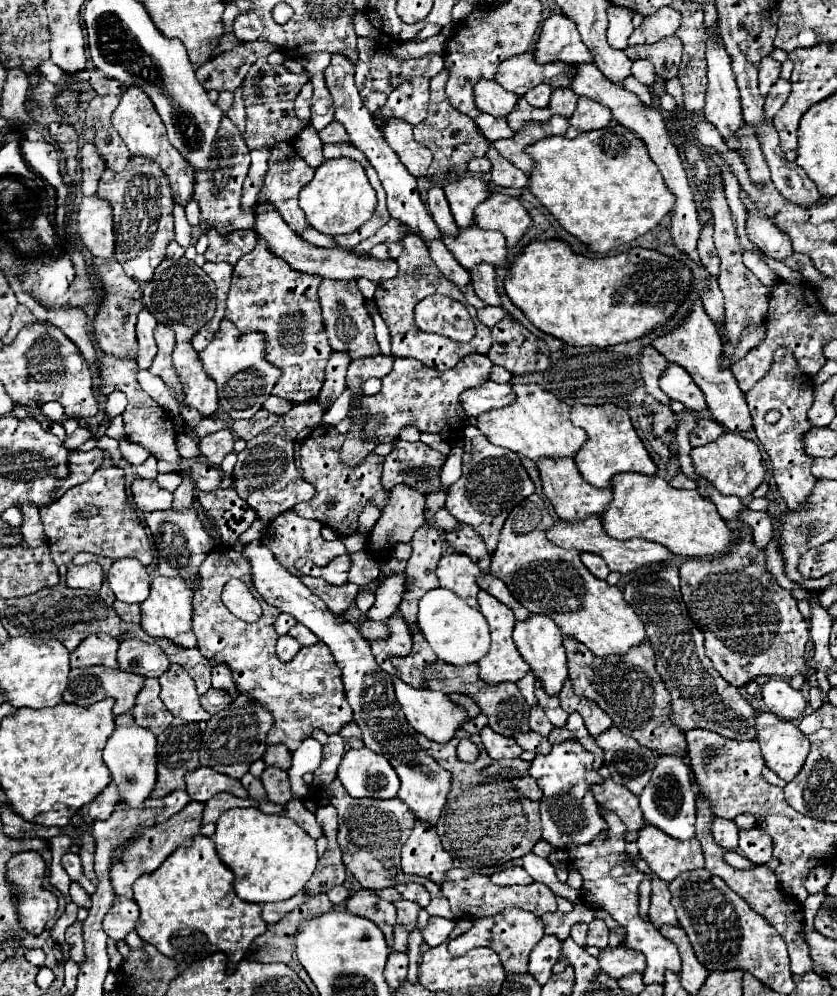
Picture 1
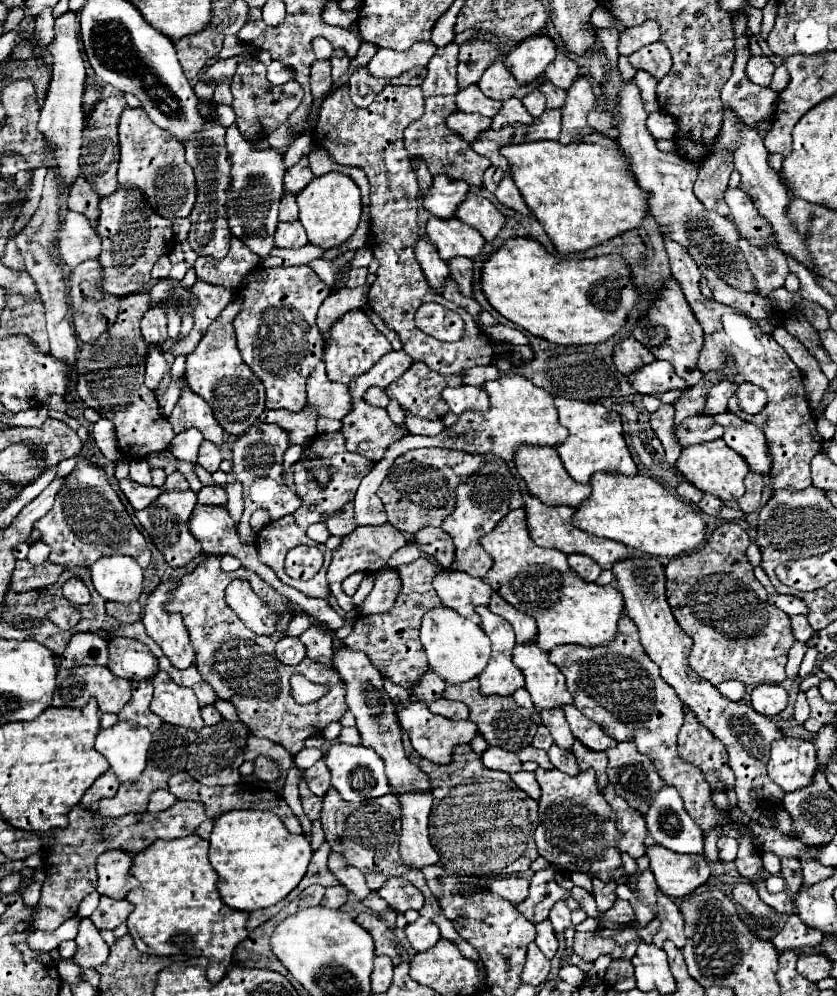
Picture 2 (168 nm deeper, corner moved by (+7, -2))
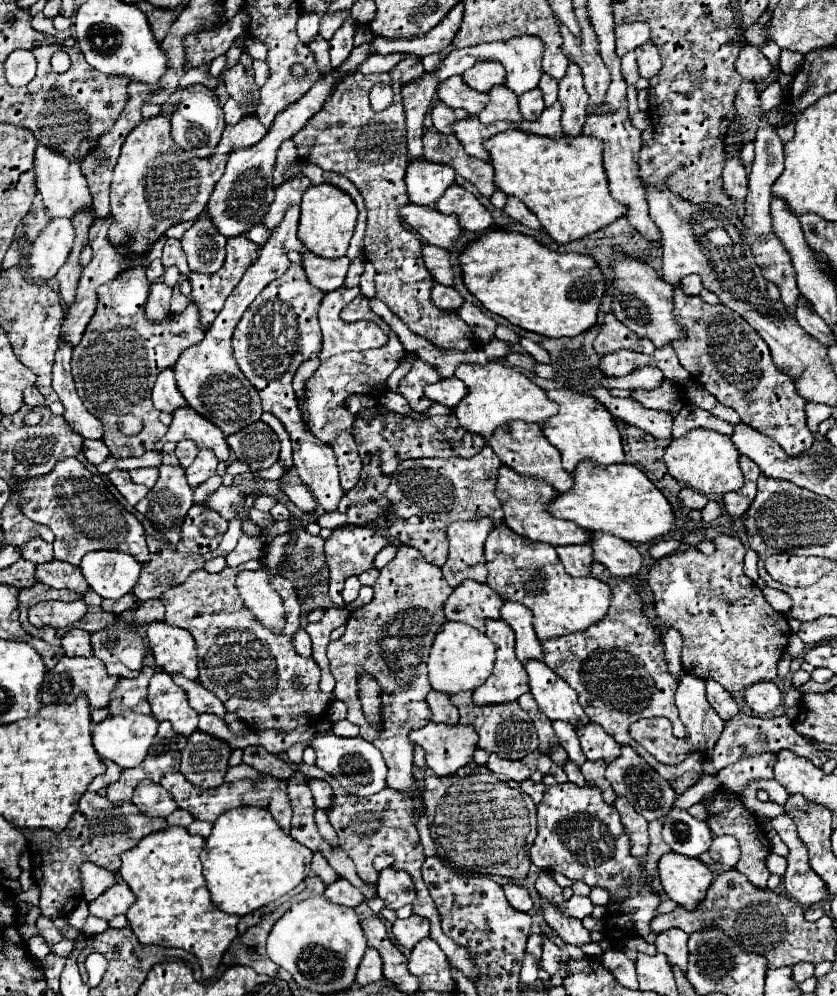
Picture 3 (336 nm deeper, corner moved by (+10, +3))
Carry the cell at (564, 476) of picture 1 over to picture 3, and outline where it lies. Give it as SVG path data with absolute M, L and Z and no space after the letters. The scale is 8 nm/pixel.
M521 421L505 425L505 429L497 429L497 433L493 433L493 441L489 441L489 445L507 467L521 473L523 477L535 477L539 481L545 481L557 493L567 493L569 489L573 489L573 475L561 467L559 451L547 441L539 425L521 425Z

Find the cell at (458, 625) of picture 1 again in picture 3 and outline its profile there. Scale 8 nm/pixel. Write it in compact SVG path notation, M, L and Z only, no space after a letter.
M445 621L441 629L435 633L427 667L429 667L429 681L435 691L443 693L459 693L459 691L473 691L477 689L491 673L495 661L495 645L493 641L477 631L475 627L459 621Z

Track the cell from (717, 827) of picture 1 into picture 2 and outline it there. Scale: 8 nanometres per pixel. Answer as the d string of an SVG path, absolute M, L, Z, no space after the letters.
M720 836L720 840L718 840L718 858L720 858L722 862L732 862L732 860L736 860L736 850L738 850L736 838Z

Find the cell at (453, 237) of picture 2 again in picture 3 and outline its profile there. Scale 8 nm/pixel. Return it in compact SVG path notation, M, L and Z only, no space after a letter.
M407 205L405 209L401 209L401 219L407 221L429 245L435 247L449 249L461 237L457 215L443 215L437 209Z

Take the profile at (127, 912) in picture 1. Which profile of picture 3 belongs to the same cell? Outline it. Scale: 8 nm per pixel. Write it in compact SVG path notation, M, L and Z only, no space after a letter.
M117 877L117 885L113 885L105 893L101 893L95 901L89 903L89 913L93 917L109 921L109 919L113 919L117 915L127 913L127 909L133 903L135 903L133 891L129 889L129 885L125 885L125 881L121 881L121 877Z

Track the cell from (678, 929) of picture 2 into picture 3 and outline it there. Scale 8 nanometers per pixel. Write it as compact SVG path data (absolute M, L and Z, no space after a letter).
M667 929L667 931L661 931L655 939L655 947L659 953L665 953L669 963L671 965L677 965L681 967L681 971L685 971L685 965L687 965L687 933L683 929Z

